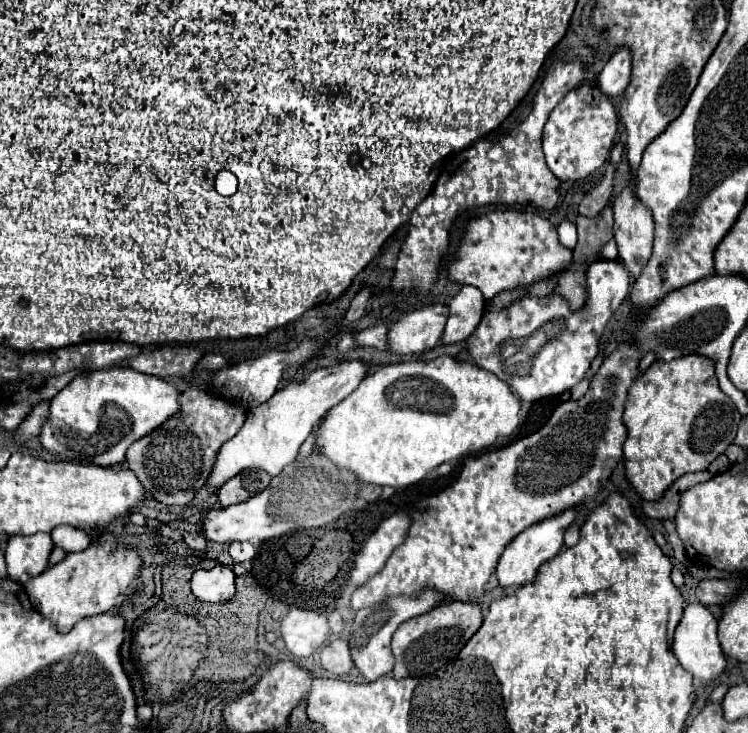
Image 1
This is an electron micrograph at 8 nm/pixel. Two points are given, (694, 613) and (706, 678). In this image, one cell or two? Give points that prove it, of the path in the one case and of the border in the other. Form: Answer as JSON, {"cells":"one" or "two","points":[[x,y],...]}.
{"cells":"one","points":[[697,646]]}

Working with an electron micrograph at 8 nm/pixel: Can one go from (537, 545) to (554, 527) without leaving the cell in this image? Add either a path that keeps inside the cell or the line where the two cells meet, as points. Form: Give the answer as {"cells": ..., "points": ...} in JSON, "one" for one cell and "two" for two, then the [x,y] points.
{"cells":"one","points":[[544,537]]}

